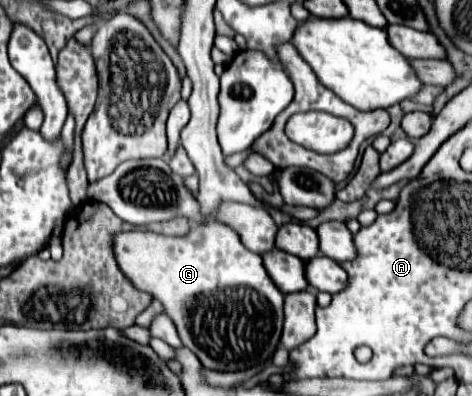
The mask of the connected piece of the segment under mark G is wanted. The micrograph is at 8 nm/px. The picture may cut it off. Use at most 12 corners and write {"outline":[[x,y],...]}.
{"outline":[[222,222],[114,238],[204,368],[272,360],[284,294]]}

